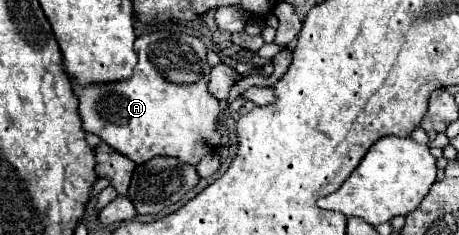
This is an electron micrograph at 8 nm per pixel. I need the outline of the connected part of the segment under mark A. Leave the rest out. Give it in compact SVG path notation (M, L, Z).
M160 28L136 38L136 54L138 62L130 80L96 84L88 88L74 86L74 92L80 100L84 132L100 136L102 142L128 156L136 164L144 164L156 156L174 156L180 162L196 166L200 158L214 152L222 140L222 134L218 132L220 102L208 92L210 64L206 60L206 46L196 36L188 36L172 28Z

